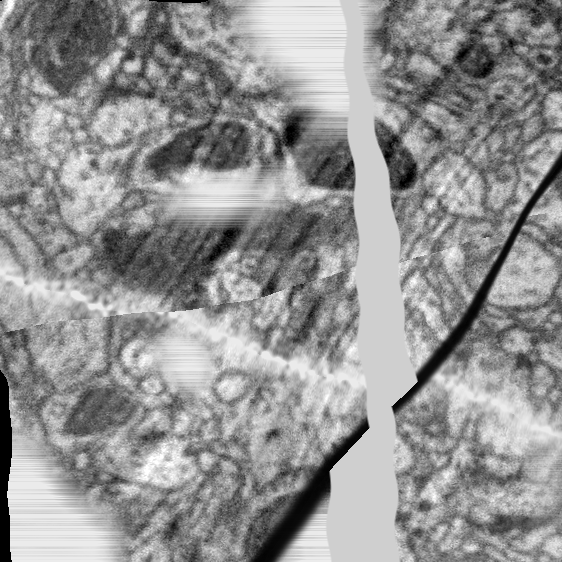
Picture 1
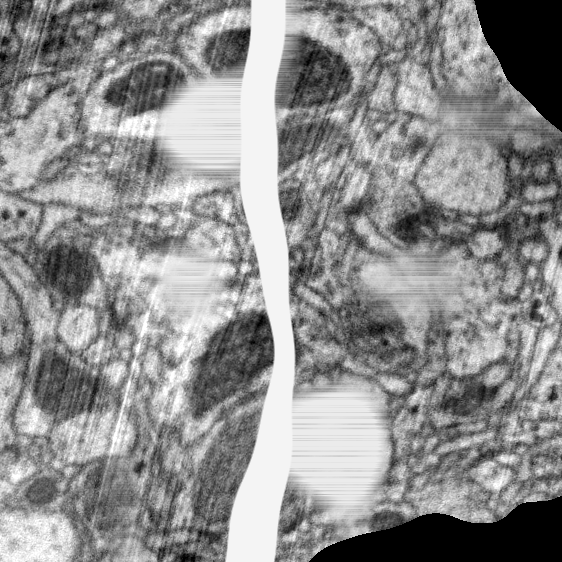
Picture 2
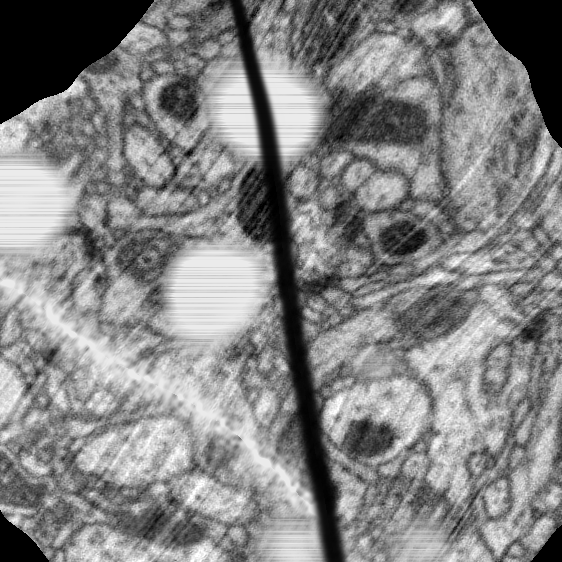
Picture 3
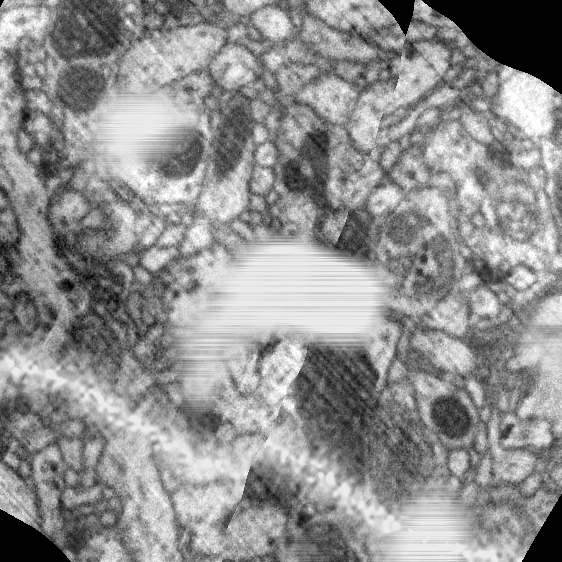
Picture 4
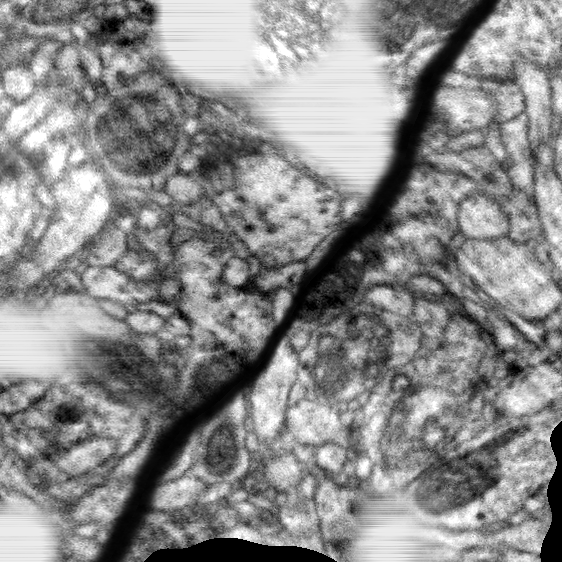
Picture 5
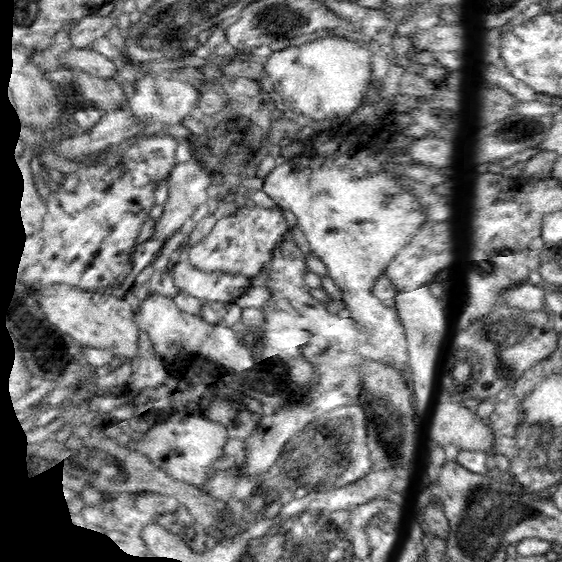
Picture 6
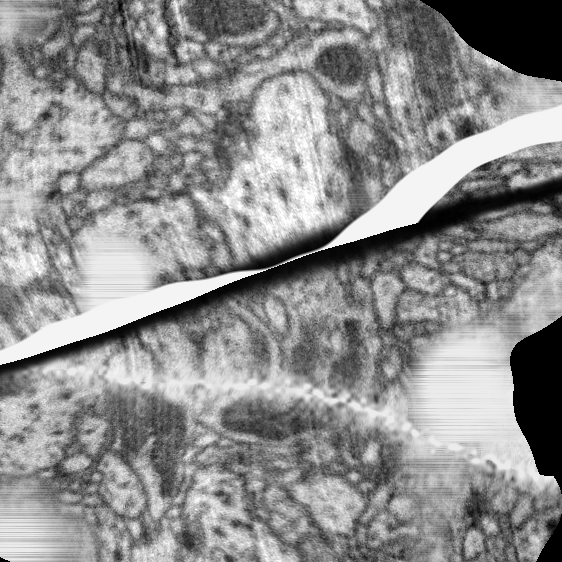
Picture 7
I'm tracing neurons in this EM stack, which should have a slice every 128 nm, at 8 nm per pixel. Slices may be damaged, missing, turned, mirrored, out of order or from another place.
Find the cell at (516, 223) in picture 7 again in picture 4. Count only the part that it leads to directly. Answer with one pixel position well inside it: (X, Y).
(225, 196)

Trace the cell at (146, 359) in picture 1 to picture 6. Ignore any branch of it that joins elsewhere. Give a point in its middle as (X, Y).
(212, 287)

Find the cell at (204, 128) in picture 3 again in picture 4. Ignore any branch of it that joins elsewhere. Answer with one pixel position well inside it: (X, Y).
(446, 407)

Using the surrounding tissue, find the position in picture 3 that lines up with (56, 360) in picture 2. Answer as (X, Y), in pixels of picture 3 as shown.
(415, 148)

